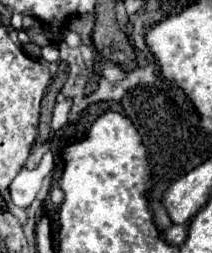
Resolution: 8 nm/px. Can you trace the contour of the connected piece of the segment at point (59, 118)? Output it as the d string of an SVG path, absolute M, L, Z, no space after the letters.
M65 98L65 100L61 100L61 102L55 104L53 124L51 124L55 130L59 130L59 128L63 128L67 124L67 116L71 112L71 106L73 106L73 100L71 98Z

